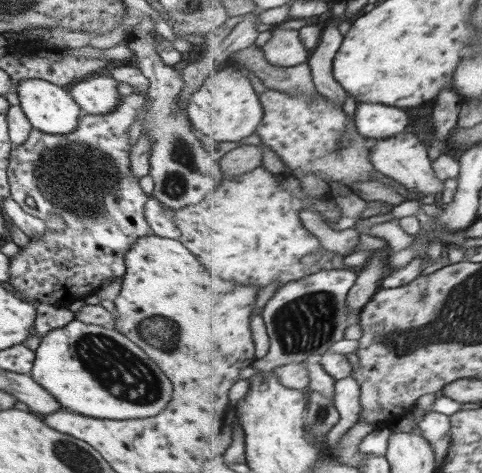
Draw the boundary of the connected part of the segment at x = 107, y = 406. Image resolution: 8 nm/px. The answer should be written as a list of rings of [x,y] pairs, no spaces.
[[[74,318],[65,326],[50,329],[40,338],[28,375],[47,394],[59,400],[62,410],[93,419],[129,420],[155,416],[171,400],[172,384],[141,348],[115,329],[85,324]]]

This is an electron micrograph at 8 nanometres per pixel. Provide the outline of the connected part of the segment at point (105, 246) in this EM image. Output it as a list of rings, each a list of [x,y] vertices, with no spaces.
[[[136,93],[125,95],[125,98],[119,98],[117,108],[109,114],[101,115],[87,115],[81,114],[78,116],[76,127],[64,135],[52,135],[32,128],[31,132],[27,135],[25,141],[19,146],[13,147],[10,150],[8,165],[6,166],[6,178],[10,188],[10,197],[28,214],[35,218],[47,218],[50,214],[56,214],[65,224],[61,232],[55,230],[45,230],[41,235],[32,237],[26,245],[21,247],[11,258],[8,260],[8,285],[16,290],[21,296],[32,298],[37,304],[49,304],[49,306],[56,306],[57,308],[66,307],[71,304],[73,300],[83,299],[89,294],[108,284],[112,279],[121,277],[124,274],[124,256],[129,250],[129,247],[139,238],[145,235],[153,235],[154,232],[149,228],[147,221],[143,214],[143,207],[145,201],[149,196],[145,195],[141,188],[139,188],[138,180],[135,180],[129,172],[129,157],[131,143],[128,141],[128,128],[131,123],[138,118],[138,114],[142,114],[147,100],[144,96]]]

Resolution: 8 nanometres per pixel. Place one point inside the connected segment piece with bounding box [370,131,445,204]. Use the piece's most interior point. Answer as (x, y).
(404, 158)

